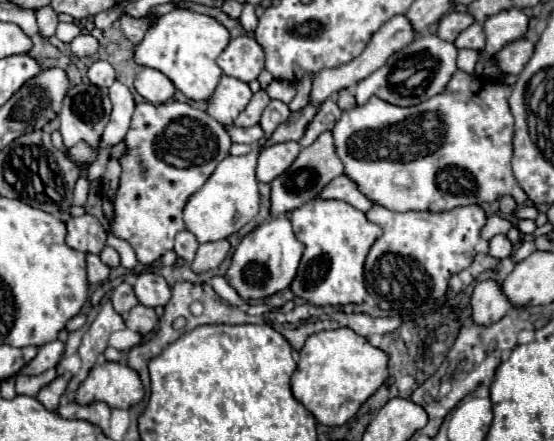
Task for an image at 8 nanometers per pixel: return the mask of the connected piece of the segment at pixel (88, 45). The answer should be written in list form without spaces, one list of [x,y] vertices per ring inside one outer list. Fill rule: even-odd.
[[[81,34],[71,42],[71,52],[79,58],[93,56],[97,52],[97,48],[99,48],[99,42],[91,34]]]

